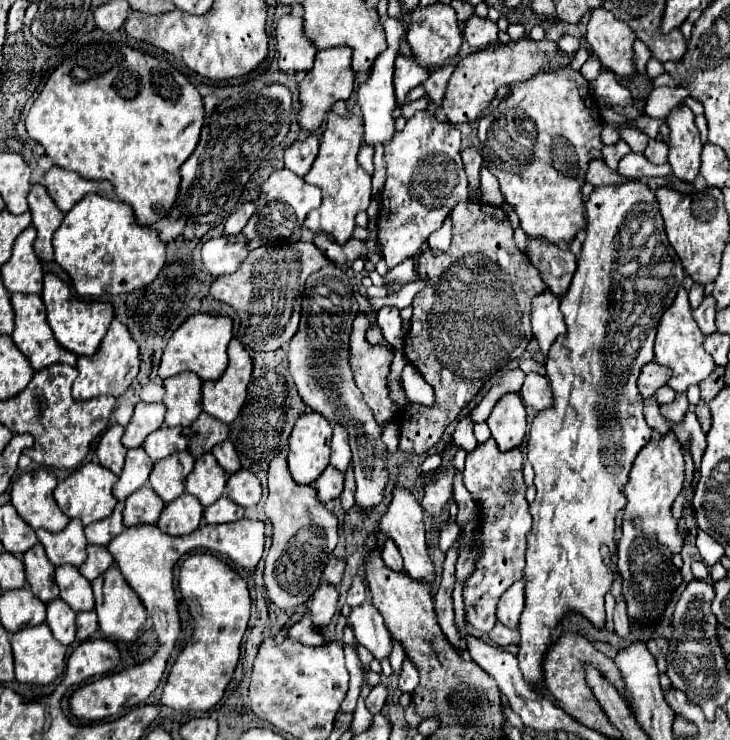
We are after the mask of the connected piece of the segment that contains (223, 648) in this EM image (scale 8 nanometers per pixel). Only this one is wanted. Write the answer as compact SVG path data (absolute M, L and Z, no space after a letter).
M197 552L181 564L179 590L195 620L195 632L171 666L161 704L179 712L205 712L221 700L237 666L239 644L247 630L251 610L249 588L233 568L207 552Z

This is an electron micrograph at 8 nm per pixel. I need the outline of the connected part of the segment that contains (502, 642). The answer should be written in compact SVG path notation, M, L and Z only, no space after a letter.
M497 622L495 624L495 630L489 634L489 638L497 646L509 646L509 644L517 644L521 636L519 636L519 628L507 630L507 626L501 626L501 622Z

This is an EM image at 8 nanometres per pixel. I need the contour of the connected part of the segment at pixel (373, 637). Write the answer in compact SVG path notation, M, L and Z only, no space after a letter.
M365 600L363 606L355 606L347 616L347 622L353 628L357 642L363 644L377 660L389 656L391 634L373 602Z

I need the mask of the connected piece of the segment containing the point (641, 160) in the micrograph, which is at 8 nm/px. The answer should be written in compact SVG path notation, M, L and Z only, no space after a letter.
M631 152L625 158L621 158L617 172L625 178L657 178L657 176L669 176L671 166L669 166L669 162L653 164L643 154Z

